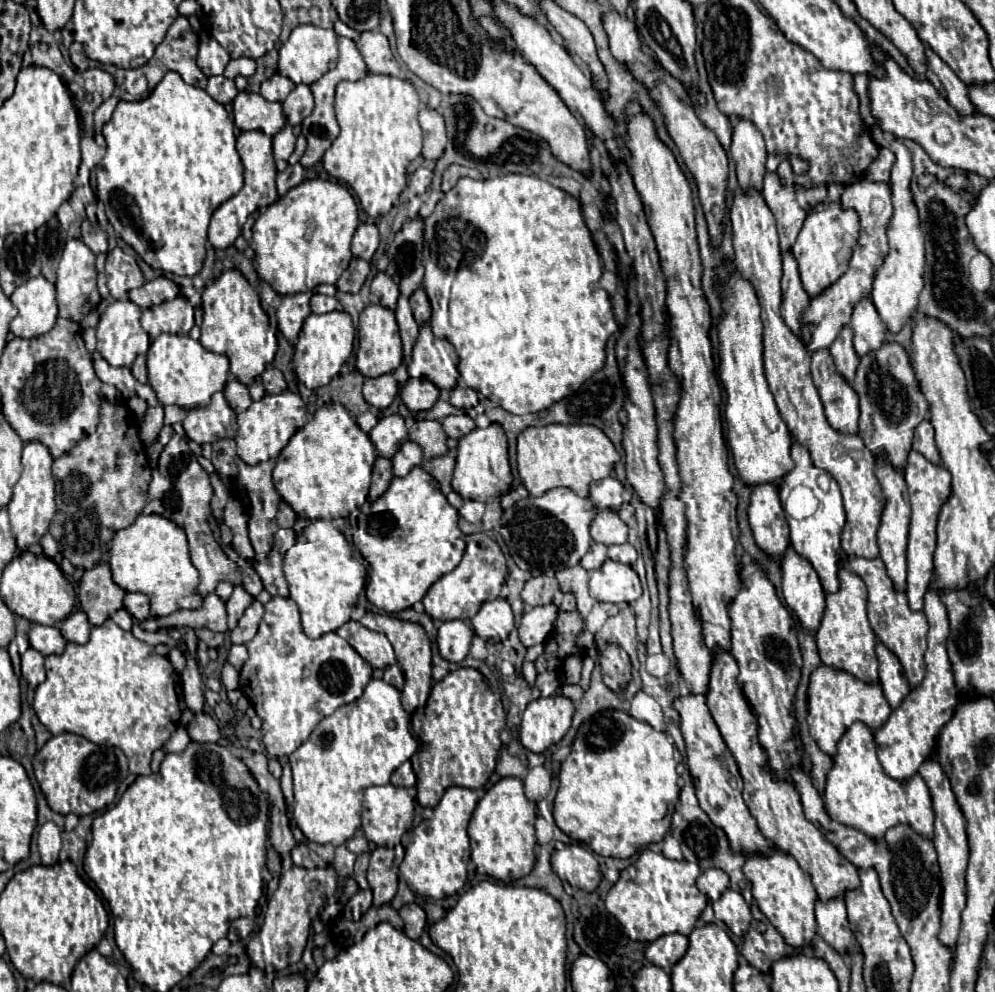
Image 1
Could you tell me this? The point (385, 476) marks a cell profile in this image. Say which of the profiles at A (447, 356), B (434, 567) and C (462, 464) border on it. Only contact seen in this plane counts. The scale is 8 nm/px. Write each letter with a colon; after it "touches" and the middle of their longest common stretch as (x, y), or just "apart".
A: apart
B: touches (383, 492)
C: apart

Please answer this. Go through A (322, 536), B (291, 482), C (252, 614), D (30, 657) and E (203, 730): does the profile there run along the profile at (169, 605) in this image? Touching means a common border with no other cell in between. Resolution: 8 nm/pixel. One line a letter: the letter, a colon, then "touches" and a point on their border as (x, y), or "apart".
A: apart
B: apart
C: apart
D: apart
E: apart

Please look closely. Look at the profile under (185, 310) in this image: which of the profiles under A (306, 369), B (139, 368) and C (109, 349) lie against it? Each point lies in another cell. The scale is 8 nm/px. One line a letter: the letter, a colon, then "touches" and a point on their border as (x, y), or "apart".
A: apart
B: apart
C: touches (142, 327)

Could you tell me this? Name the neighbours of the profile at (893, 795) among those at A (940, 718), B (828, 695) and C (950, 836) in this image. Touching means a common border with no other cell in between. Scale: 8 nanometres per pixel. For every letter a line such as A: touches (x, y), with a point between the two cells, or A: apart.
A: touches (881, 764)
B: touches (847, 729)
C: touches (931, 802)

